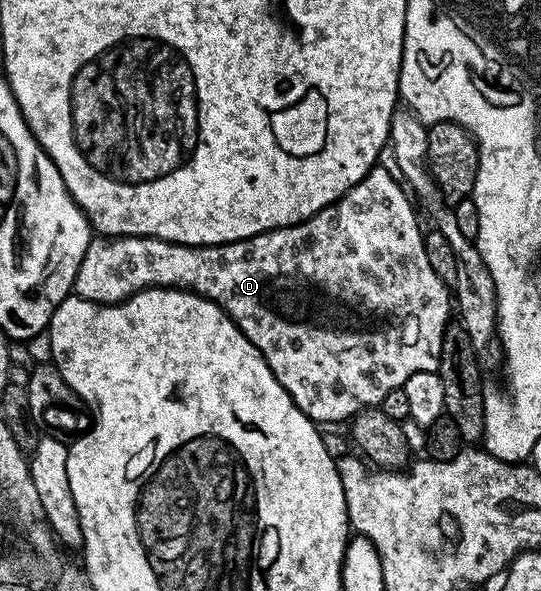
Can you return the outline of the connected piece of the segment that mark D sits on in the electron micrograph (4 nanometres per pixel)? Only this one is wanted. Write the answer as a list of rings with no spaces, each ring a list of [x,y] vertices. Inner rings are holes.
[[[381,163],[374,165],[372,171],[362,181],[355,183],[355,187],[351,187],[351,191],[344,193],[335,204],[319,211],[314,217],[309,217],[297,225],[284,225],[282,229],[269,229],[266,233],[260,233],[242,241],[232,241],[226,245],[176,245],[154,237],[94,236],[87,247],[87,255],[83,255],[83,263],[79,263],[73,293],[91,303],[100,305],[117,305],[144,289],[188,289],[191,293],[198,293],[199,296],[206,297],[208,301],[214,301],[235,322],[239,331],[247,335],[249,342],[263,355],[267,367],[271,367],[275,379],[279,379],[279,383],[289,392],[294,403],[313,422],[345,420],[348,422],[361,410],[380,406],[384,396],[389,391],[405,386],[411,375],[438,372],[444,329],[451,322],[451,316],[449,316],[451,289],[443,279],[439,279],[439,275],[435,275],[435,271],[431,271],[431,263],[427,259],[425,250],[423,228],[421,229],[420,223],[417,222],[418,210],[406,186],[392,172],[389,174],[383,165]]]

